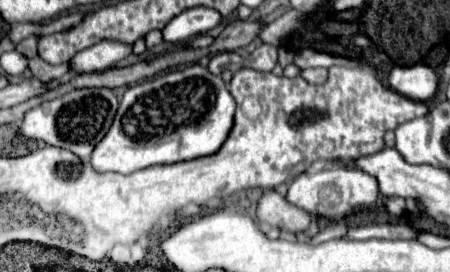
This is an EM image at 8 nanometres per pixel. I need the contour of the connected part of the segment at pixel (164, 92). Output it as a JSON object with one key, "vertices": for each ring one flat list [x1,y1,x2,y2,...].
{"vertices":[[192,64,182,70,172,70,154,80,136,84,124,92,110,130,92,150,90,164,96,172,132,174,150,166,166,166,212,156,220,150,220,146,224,144,234,126,234,112,236,102,232,94,226,90,226,84,220,76,210,74,208,68,200,64]]}

